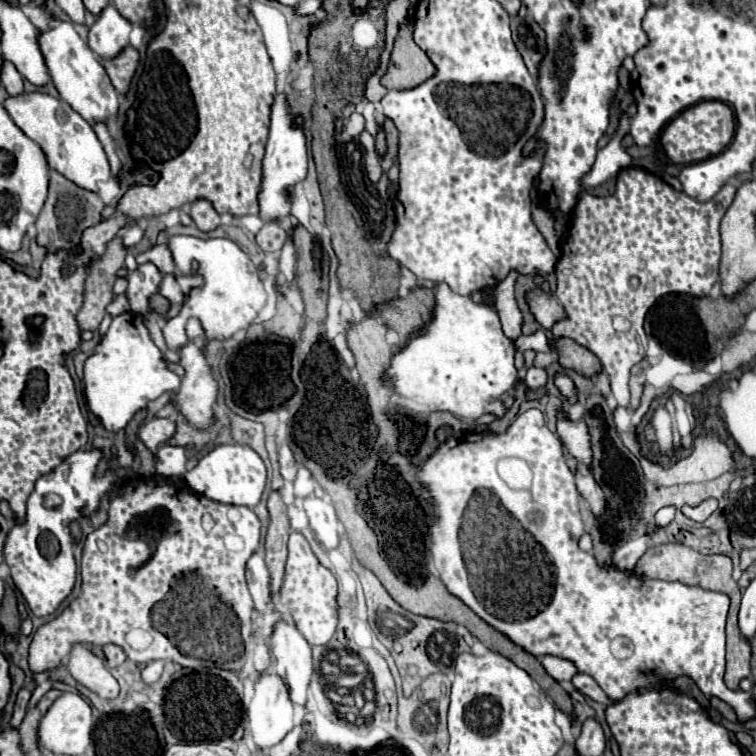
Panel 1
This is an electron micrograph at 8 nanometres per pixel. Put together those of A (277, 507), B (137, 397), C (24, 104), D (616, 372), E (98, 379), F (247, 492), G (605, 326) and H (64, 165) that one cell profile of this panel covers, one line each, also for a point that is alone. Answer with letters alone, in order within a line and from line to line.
A
B E
C H
D G
F

